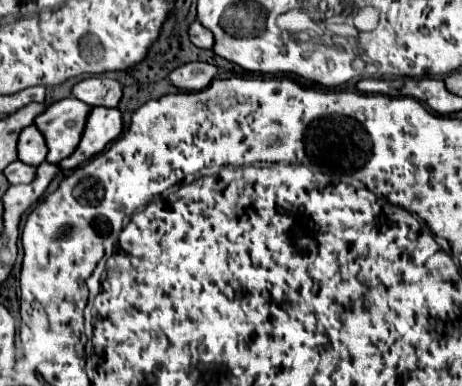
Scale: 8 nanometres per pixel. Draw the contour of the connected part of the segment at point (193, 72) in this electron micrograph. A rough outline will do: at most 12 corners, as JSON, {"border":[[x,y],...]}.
{"border":[[186,63],[170,73],[178,89],[200,91],[220,73],[210,63]]}

